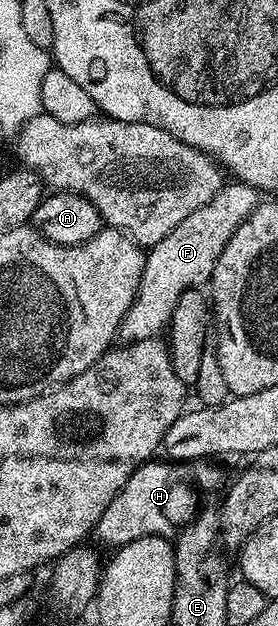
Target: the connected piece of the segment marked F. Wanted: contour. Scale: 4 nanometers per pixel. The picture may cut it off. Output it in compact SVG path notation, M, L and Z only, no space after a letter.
M236 180L226 181L221 191L211 196L203 208L195 208L195 212L180 224L175 224L163 240L148 247L137 295L121 321L119 338L122 343L158 337L168 327L175 304L179 304L179 296L188 290L204 287L204 282L206 285L212 279L215 264L223 248L227 248L227 240L231 240L235 228L251 216L257 205L259 192L254 186Z

